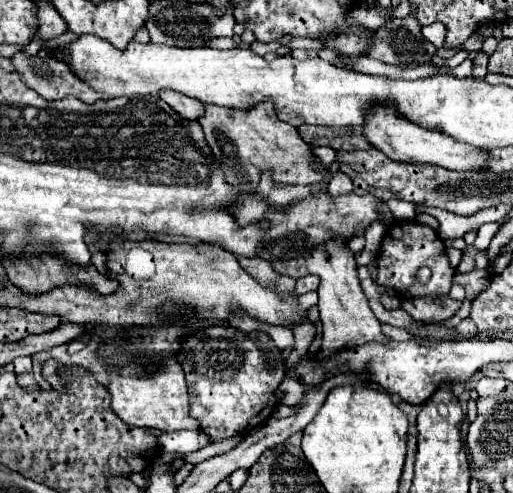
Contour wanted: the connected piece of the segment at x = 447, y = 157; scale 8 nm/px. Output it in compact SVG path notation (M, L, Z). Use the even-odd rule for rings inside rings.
M378 105L376 109L372 109L370 113L372 117L368 117L368 125L364 125L364 133L366 139L382 153L386 153L386 157L390 157L392 161L402 161L402 163L430 163L430 165L440 165L444 169L450 171L484 171L488 169L488 151L478 149L474 145L466 145L460 141L454 141L452 137L438 133L438 131L428 131L422 129L418 125L412 125L410 121L406 121L404 117L400 117L396 113L396 109L388 107L388 105Z

